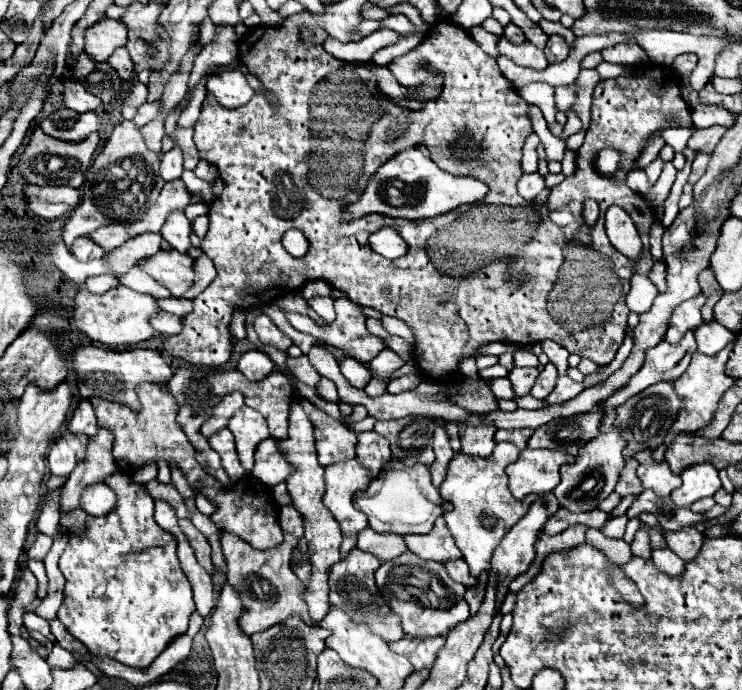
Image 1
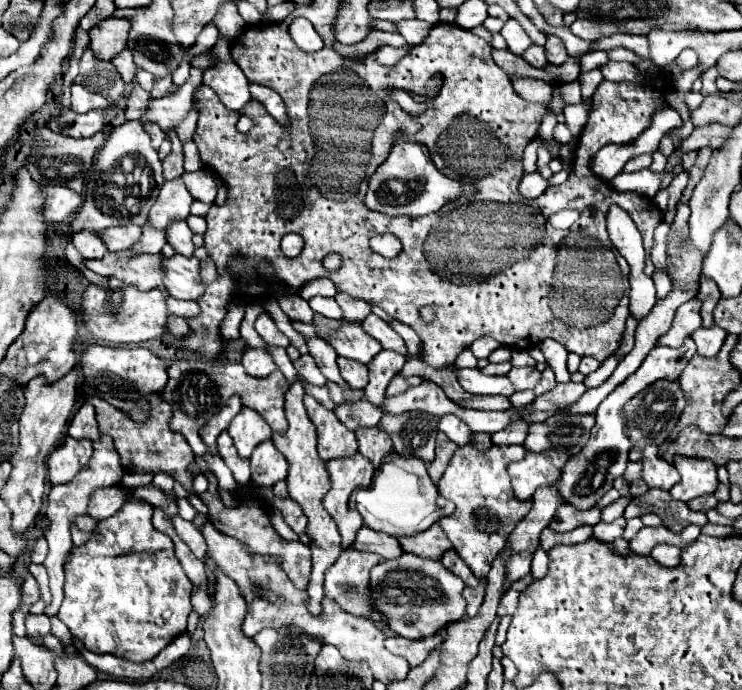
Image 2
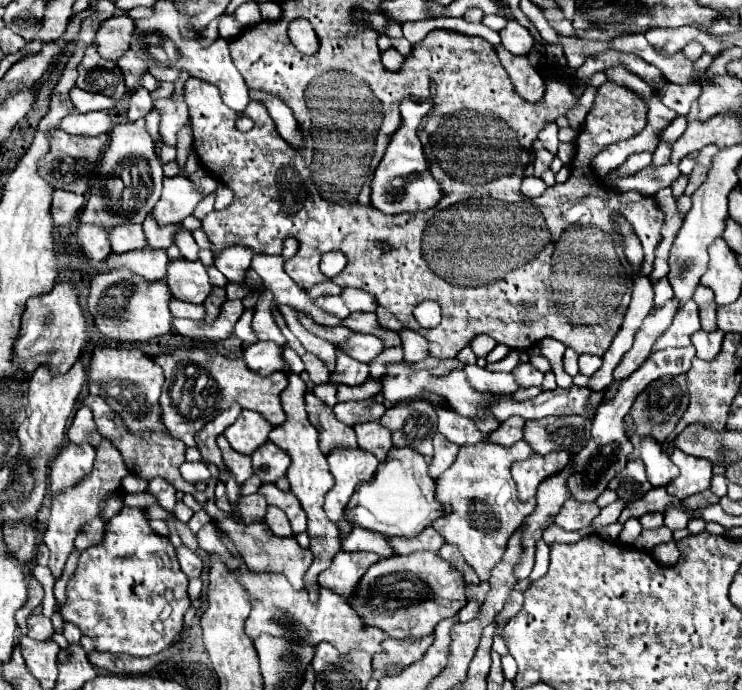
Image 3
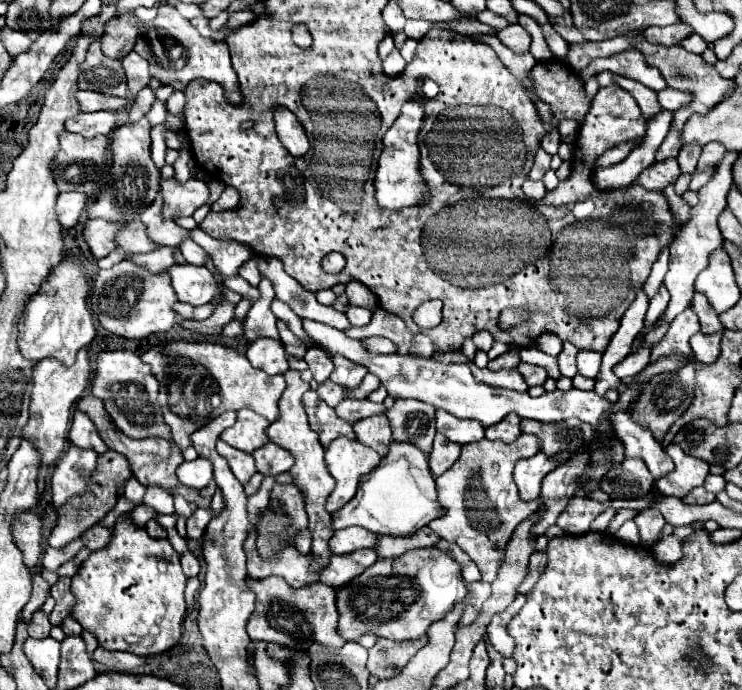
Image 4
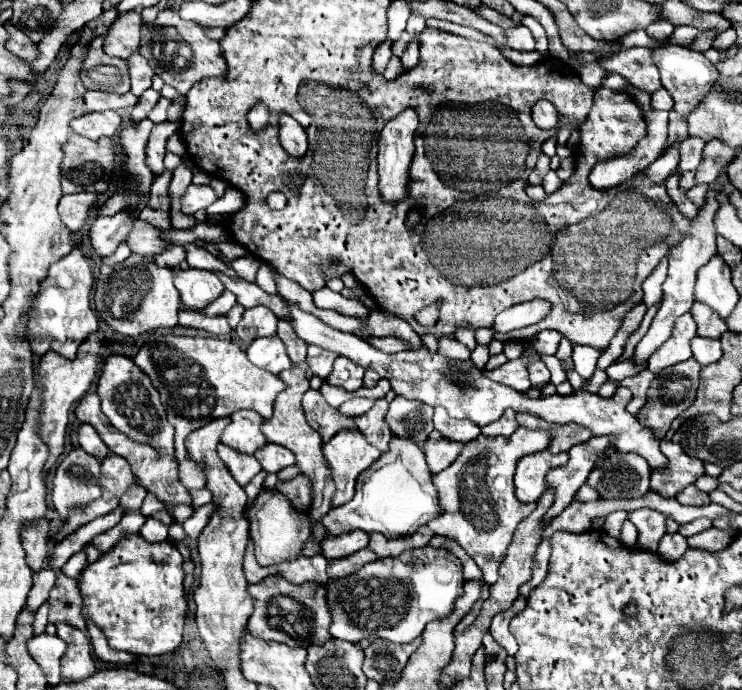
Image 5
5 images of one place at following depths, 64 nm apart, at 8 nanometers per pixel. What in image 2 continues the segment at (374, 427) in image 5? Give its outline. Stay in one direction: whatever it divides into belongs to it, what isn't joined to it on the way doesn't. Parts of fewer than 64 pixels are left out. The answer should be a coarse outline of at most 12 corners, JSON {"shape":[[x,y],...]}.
{"shape":[[378,428],[356,430],[358,452],[380,468],[392,442]]}

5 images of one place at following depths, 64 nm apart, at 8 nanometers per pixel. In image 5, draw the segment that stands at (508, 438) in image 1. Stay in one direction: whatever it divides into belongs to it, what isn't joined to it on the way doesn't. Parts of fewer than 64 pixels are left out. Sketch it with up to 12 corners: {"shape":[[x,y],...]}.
{"shape":[[516,412],[482,428],[484,436],[510,438],[518,428]]}

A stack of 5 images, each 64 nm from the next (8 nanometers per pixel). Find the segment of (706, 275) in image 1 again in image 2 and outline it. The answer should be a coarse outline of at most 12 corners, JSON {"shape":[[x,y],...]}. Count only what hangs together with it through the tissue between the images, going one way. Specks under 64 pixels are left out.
{"shape":[[700,276],[702,326],[712,326],[712,310],[720,300],[716,282]]}

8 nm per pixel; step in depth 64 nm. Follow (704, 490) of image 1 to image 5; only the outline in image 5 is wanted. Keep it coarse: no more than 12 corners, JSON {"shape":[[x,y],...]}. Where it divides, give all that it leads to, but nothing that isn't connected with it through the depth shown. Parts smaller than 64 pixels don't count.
{"shape":[[662,440],[670,462],[652,472],[650,488],[676,496],[706,474],[704,462]]}

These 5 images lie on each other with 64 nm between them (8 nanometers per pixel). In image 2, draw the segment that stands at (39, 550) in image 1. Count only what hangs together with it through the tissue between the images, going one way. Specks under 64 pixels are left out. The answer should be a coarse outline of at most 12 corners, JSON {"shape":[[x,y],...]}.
{"shape":[[44,536],[34,544],[32,556],[36,564],[42,564],[48,554]]}

